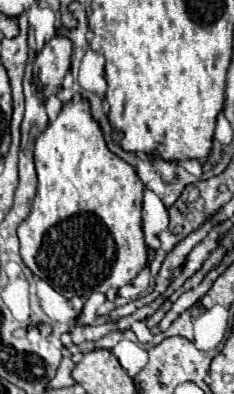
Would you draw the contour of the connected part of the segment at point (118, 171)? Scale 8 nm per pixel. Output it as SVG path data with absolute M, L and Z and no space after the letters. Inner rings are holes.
M87 99L65 103L57 119L37 137L35 169L39 177L37 195L29 217L17 227L25 265L67 299L73 295L89 297L91 291L105 293L107 289L119 289L131 283L147 265L147 245L141 229L145 185L127 161L109 151L99 123L91 117Z

